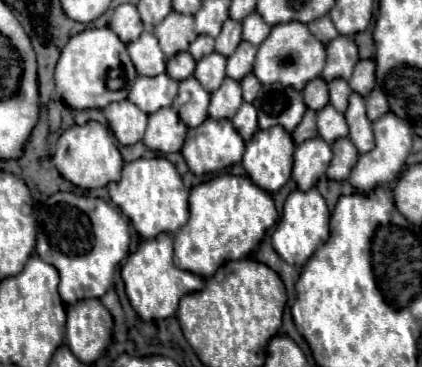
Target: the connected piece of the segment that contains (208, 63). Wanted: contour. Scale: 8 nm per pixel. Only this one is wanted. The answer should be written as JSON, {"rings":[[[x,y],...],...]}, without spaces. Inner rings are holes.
{"rings":[[[218,52],[204,56],[204,60],[198,60],[194,76],[206,92],[214,92],[226,78],[226,56],[220,56]]]}

